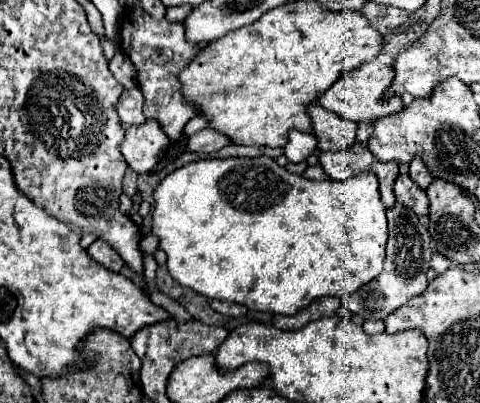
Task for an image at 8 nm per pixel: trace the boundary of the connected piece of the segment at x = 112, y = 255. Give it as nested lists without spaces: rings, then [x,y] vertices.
[[[95,240],[95,242],[87,248],[87,252],[89,252],[89,256],[91,256],[93,260],[97,260],[99,264],[103,264],[105,268],[109,268],[109,270],[113,270],[113,272],[119,272],[121,266],[125,264],[125,262],[121,260],[121,256],[119,256],[107,242],[103,242],[103,240]]]

